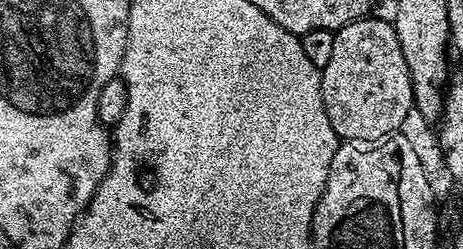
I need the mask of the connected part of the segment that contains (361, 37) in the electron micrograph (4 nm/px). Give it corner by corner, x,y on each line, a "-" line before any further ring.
363,18
348,26
339,28
334,33
336,42
330,55
328,66
320,69
322,73
322,101
328,114
328,122
332,122
332,130
339,141
344,140
382,140
393,136
414,108
414,91
412,78
408,70
408,62
404,62
404,50
400,50
400,38
396,38
396,30
389,19
374,20

